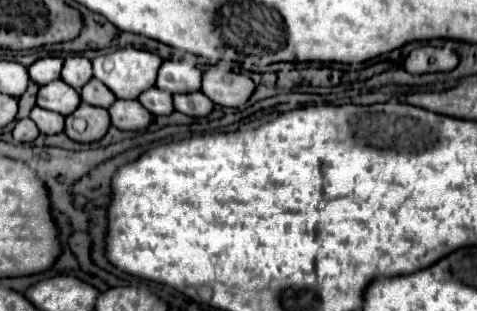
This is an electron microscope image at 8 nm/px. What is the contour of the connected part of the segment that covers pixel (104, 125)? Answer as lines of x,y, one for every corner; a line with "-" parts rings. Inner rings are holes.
79,104
75,112
65,116
65,134
77,142
93,142
93,140
99,140
107,132
109,124
111,122
109,122
109,114
105,108
95,108
91,104
-
75,118
83,118
87,122
87,128
83,132
77,132
71,126

